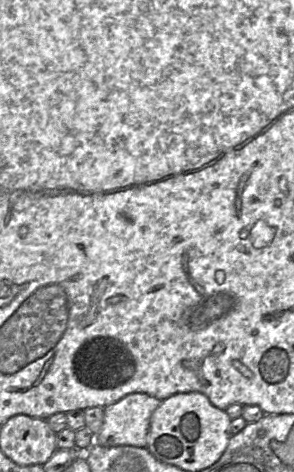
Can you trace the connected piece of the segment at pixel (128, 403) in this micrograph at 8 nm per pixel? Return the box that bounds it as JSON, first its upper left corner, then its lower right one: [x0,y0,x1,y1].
[94,393,161,448]

